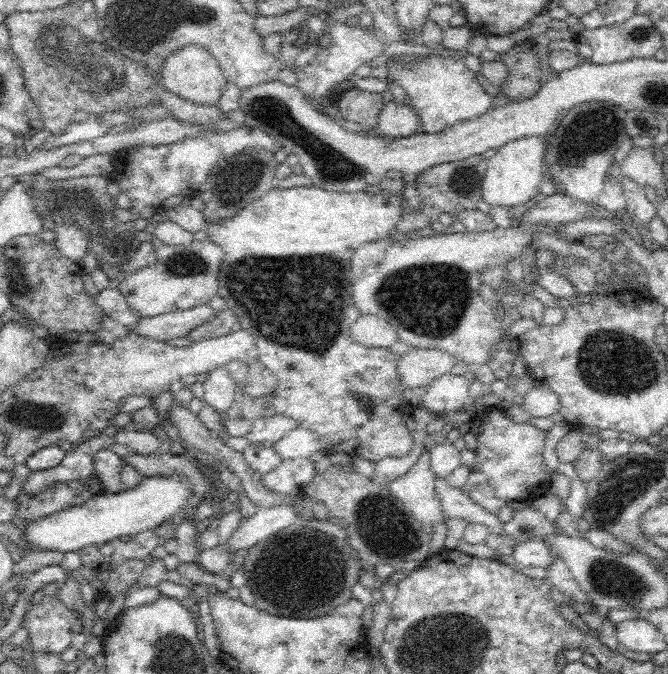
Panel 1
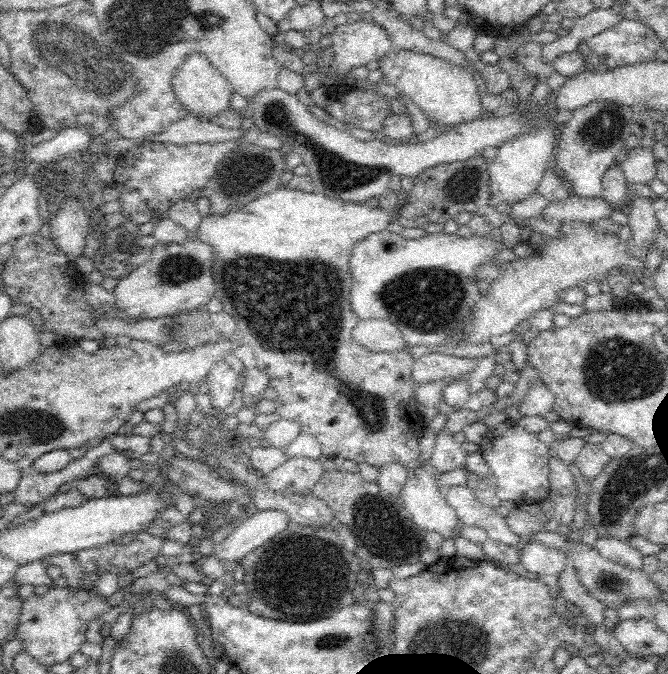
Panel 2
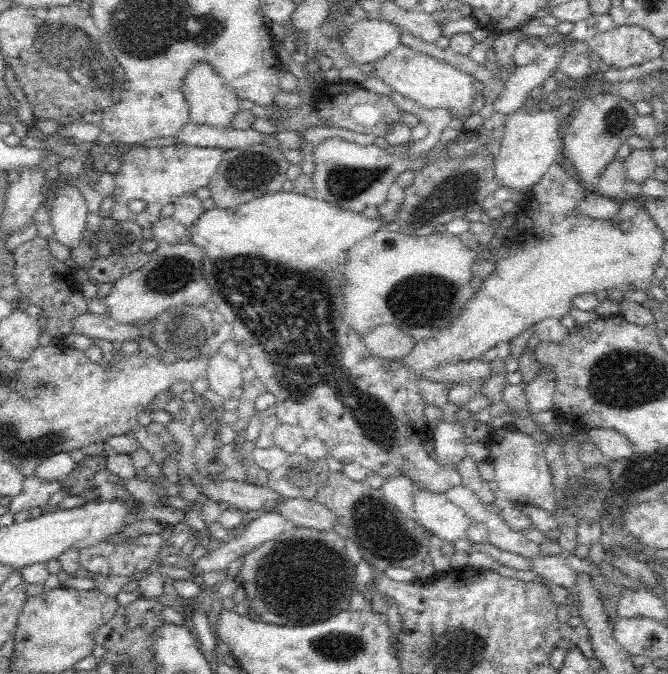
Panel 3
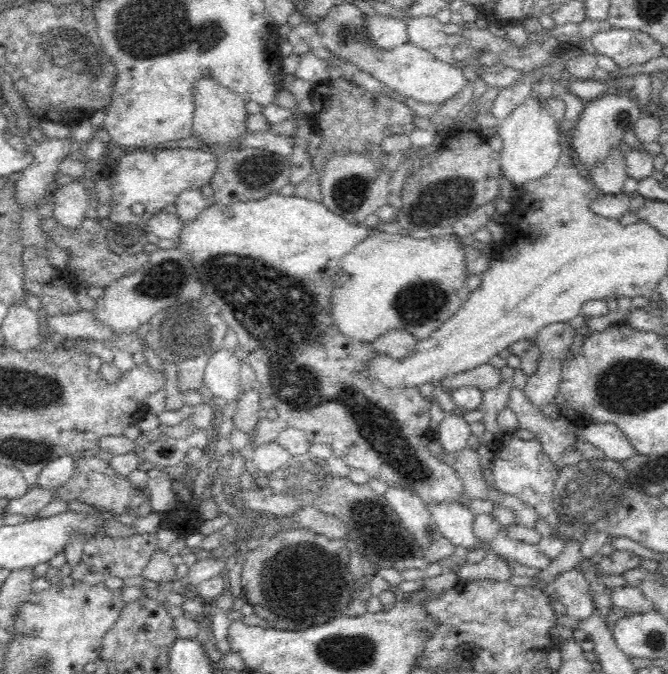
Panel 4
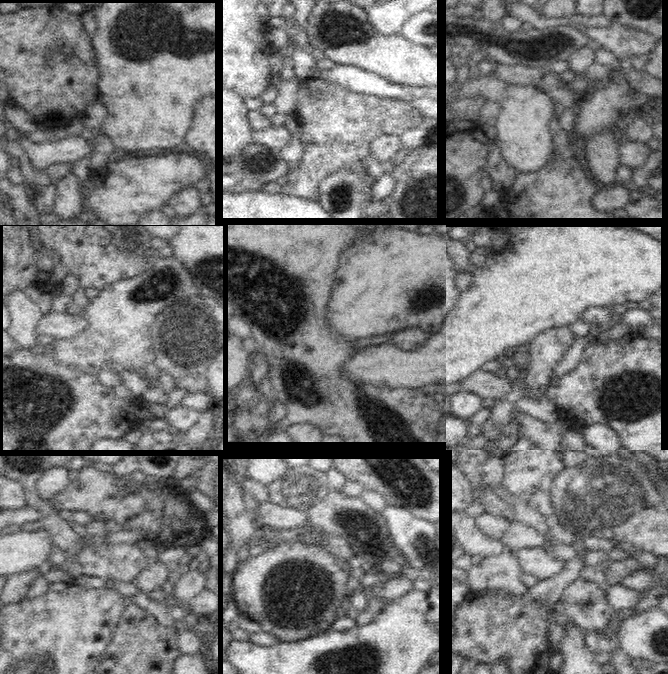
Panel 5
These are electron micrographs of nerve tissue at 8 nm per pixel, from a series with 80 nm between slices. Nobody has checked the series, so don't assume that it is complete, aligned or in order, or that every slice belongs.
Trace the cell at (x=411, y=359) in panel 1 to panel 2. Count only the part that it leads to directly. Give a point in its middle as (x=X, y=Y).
(x=434, y=367)

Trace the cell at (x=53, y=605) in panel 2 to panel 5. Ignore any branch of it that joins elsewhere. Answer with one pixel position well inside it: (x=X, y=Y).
(x=47, y=643)

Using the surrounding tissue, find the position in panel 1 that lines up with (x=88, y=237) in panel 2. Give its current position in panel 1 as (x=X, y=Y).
(x=88, y=237)

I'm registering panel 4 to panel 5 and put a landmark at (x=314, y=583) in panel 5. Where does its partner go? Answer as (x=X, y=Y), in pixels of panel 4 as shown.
(x=320, y=574)

